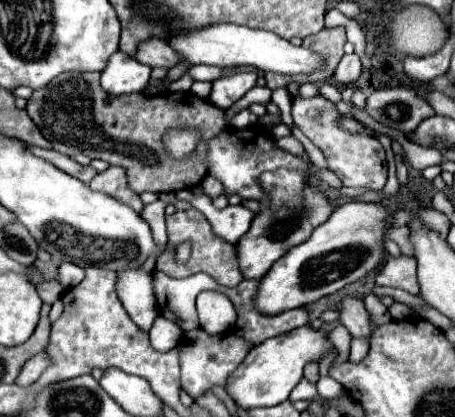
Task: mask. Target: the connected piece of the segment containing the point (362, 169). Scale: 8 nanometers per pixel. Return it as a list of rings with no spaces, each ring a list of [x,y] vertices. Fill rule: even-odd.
[[[317,95],[311,99],[293,99],[293,121],[303,131],[303,135],[317,145],[327,159],[329,169],[341,179],[345,187],[365,187],[371,191],[381,191],[387,183],[387,153],[379,139],[363,137],[363,135],[349,135],[337,125],[339,113],[335,105]]]

